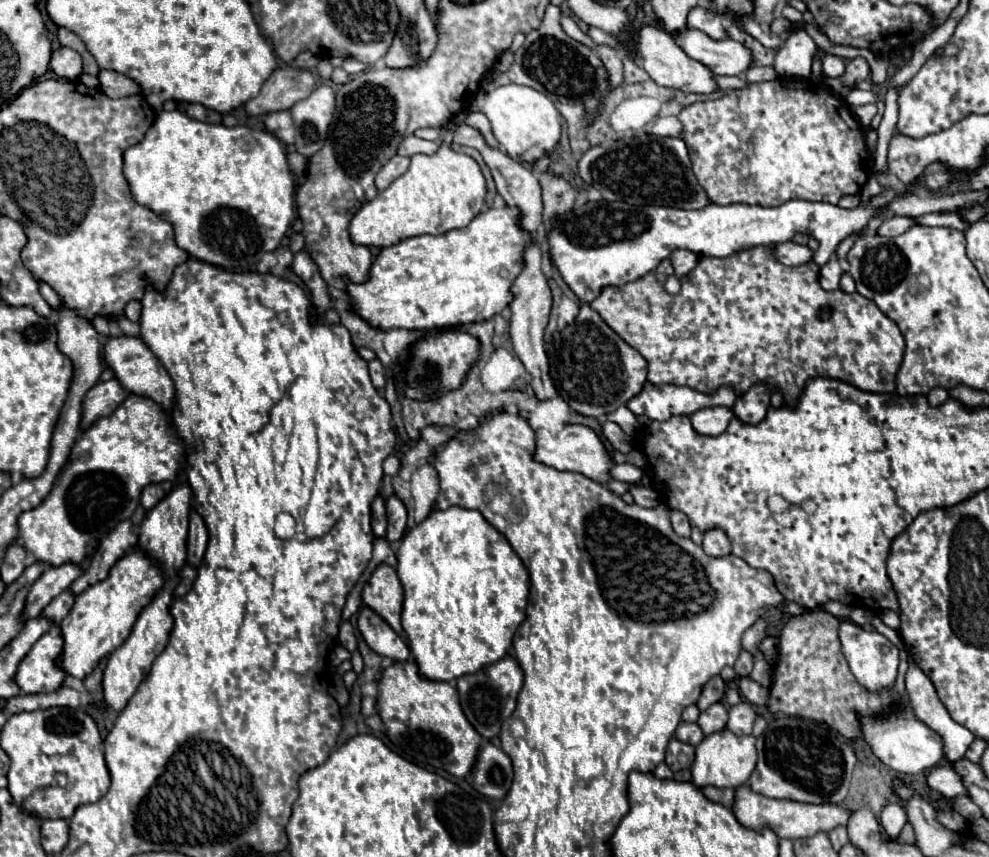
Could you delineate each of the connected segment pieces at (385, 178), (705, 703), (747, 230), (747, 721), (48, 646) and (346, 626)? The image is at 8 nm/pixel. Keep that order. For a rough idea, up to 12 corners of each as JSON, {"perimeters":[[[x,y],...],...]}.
{"perimeters":[[[394,155],[376,175],[378,191],[406,173],[408,157]],[[720,675],[712,677],[698,699],[698,709],[718,703],[726,691]],[[904,193],[698,211],[616,201],[552,219],[548,253],[580,303],[676,249],[728,257],[806,233],[822,267]],[[748,701],[730,707],[726,729],[750,735],[756,713]],[[44,633],[16,669],[24,695],[58,691],[64,639]],[[348,621],[340,625],[340,643],[356,651],[356,635]]]}

